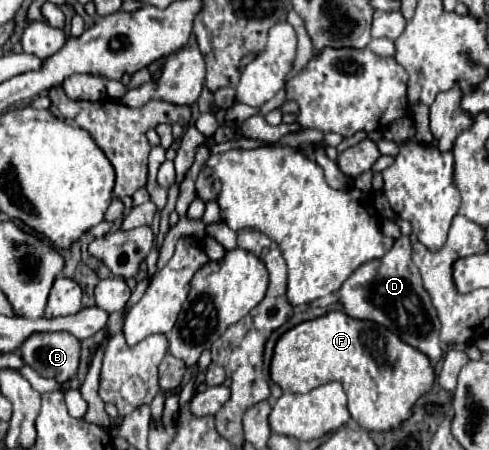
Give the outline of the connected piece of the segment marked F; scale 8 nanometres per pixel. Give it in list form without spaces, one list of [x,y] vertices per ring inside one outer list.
[[[328,312],[322,318],[302,322],[288,330],[274,348],[270,376],[284,392],[302,394],[326,382],[338,380],[348,394],[348,410],[352,420],[372,432],[390,432],[400,428],[402,422],[406,422],[412,416],[412,408],[418,402],[418,398],[428,394],[434,386],[434,366],[426,354],[402,342],[388,328],[368,320],[354,320],[344,312]]]

